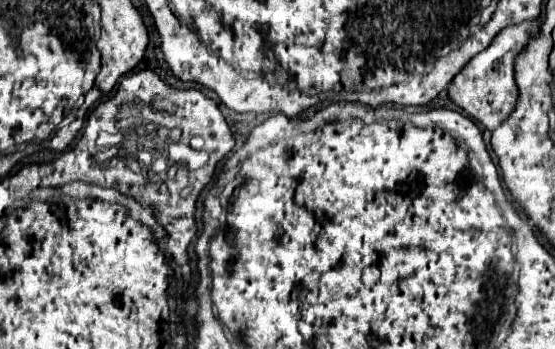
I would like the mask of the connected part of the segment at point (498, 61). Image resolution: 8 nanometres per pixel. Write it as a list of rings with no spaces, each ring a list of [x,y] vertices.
[[[523,22],[515,26],[507,26],[501,34],[491,42],[487,50],[471,58],[471,62],[457,74],[457,78],[449,84],[449,98],[471,118],[481,122],[487,130],[495,130],[515,108],[517,102],[517,84],[515,84],[515,58],[523,44],[535,34],[539,22]]]

